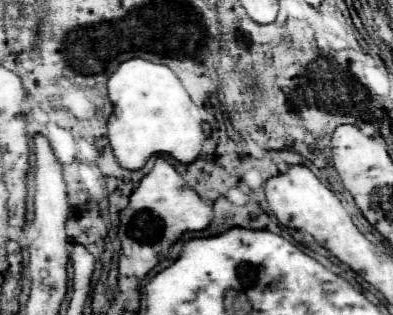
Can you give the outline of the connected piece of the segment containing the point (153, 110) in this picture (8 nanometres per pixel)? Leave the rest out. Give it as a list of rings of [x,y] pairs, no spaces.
[[[131,58],[131,60],[123,62],[109,78],[109,98],[113,102],[113,114],[109,116],[109,124],[107,124],[109,144],[113,148],[117,162],[123,168],[139,170],[145,166],[145,162],[153,154],[171,154],[173,158],[177,158],[183,164],[191,164],[193,160],[197,160],[201,156],[205,134],[203,134],[201,122],[195,116],[195,104],[191,102],[189,94],[185,92],[183,84],[175,76],[175,72],[171,68],[167,68],[165,64],[155,64],[155,62],[149,62],[143,58]]]

